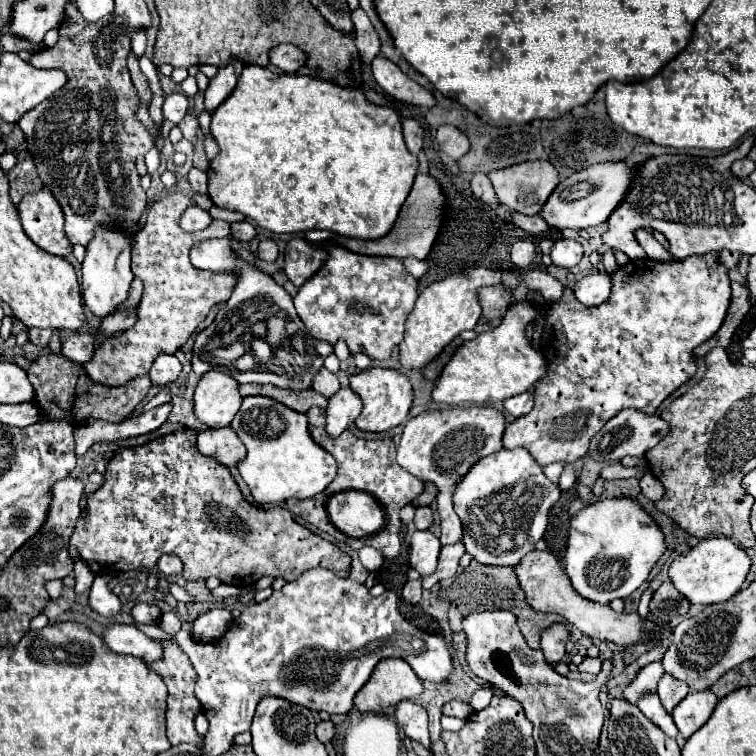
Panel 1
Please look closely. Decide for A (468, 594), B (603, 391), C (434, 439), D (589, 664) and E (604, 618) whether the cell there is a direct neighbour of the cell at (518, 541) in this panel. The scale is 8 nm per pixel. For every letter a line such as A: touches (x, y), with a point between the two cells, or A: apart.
A: touches (492, 565)
B: touches (527, 451)
C: touches (458, 482)
D: apart
E: touches (523, 557)

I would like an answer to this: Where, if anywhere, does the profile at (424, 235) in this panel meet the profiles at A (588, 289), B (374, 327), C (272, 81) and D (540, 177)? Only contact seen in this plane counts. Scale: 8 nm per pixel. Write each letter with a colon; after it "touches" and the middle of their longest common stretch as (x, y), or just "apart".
A: apart
B: touches (365, 255)
C: touches (391, 226)
D: apart

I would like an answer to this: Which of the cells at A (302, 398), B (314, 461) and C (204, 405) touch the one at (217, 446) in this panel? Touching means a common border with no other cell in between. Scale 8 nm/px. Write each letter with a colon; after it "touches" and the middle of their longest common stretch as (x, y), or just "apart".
A: apart
B: touches (241, 441)
C: touches (219, 428)

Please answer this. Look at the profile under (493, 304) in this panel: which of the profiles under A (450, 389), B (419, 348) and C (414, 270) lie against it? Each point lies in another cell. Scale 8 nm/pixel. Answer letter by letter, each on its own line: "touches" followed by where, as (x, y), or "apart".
A: touches (504, 313)
B: touches (477, 297)
C: apart

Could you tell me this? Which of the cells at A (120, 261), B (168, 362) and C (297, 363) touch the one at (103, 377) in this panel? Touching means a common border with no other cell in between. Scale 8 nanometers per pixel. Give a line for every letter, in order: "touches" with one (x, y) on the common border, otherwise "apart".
A: touches (130, 257)
B: touches (158, 355)
C: touches (211, 270)

